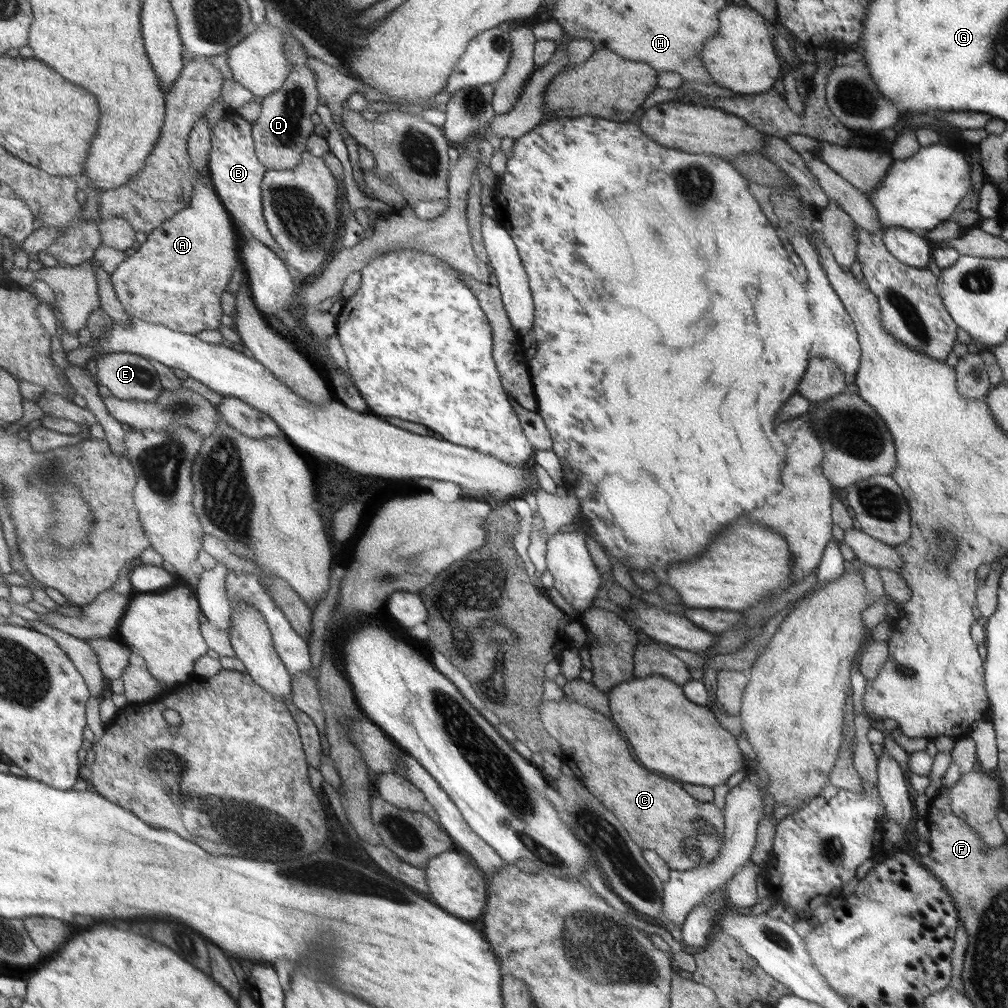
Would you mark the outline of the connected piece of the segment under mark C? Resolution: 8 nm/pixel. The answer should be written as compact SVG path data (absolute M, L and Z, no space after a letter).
M563 697L558 701L541 700L537 717L551 738L555 738L556 742L560 744L565 756L564 762L573 770L574 776L595 797L600 796L598 799L604 800L602 803L612 812L616 812L618 820L624 820L624 828L628 828L628 832L632 832L631 840L635 844L640 844L640 849L656 852L674 871L692 870L704 864L713 863L719 856L727 832L724 808L713 803L694 800L680 786L676 786L668 780L662 780L660 776L644 770L643 765L638 764L640 762L638 758L634 760L630 746L626 742L626 734L611 716L604 716L598 709L593 709L590 705Z

